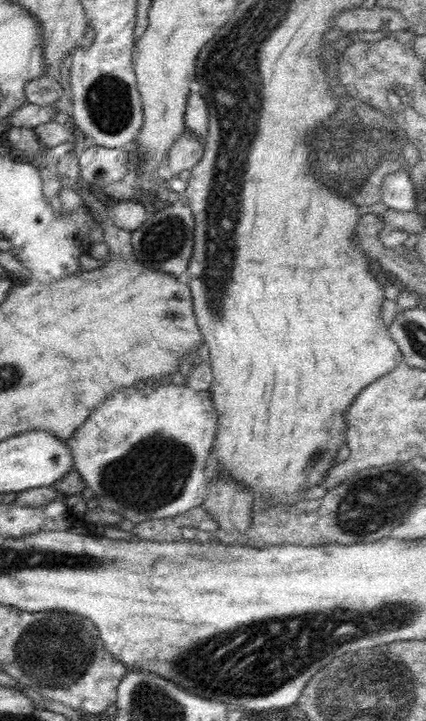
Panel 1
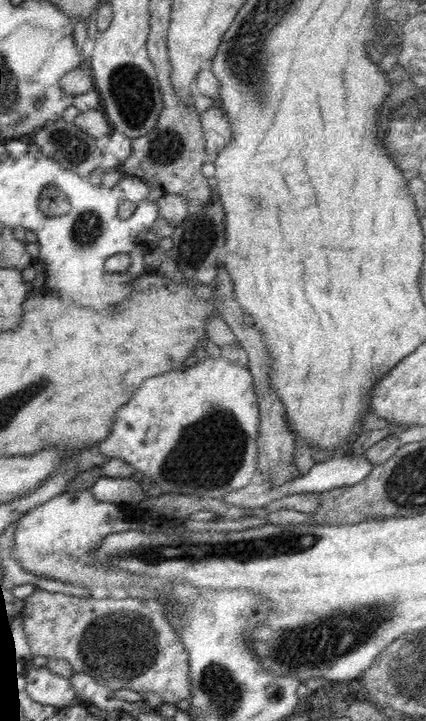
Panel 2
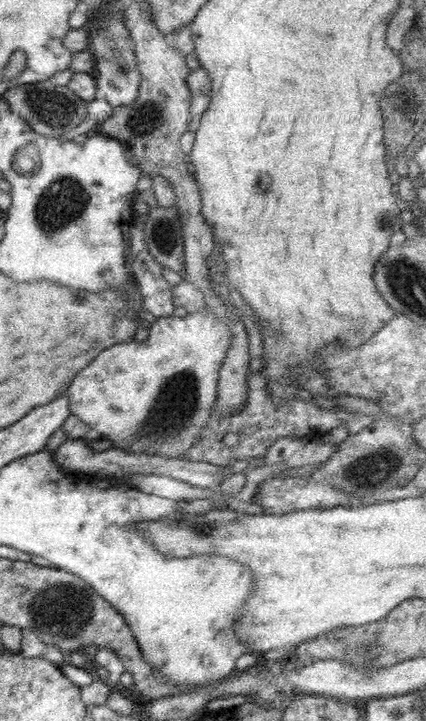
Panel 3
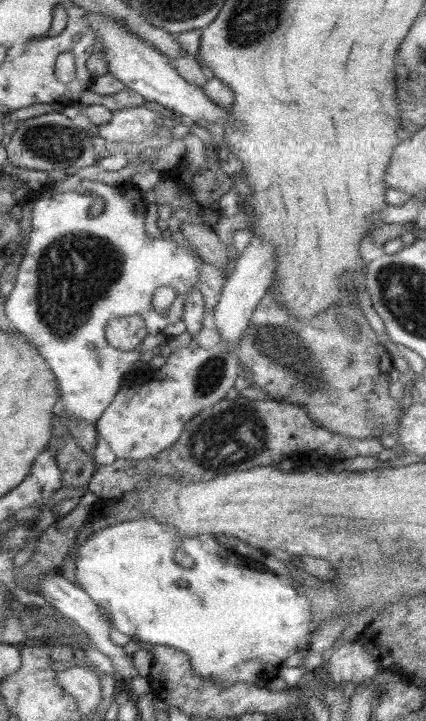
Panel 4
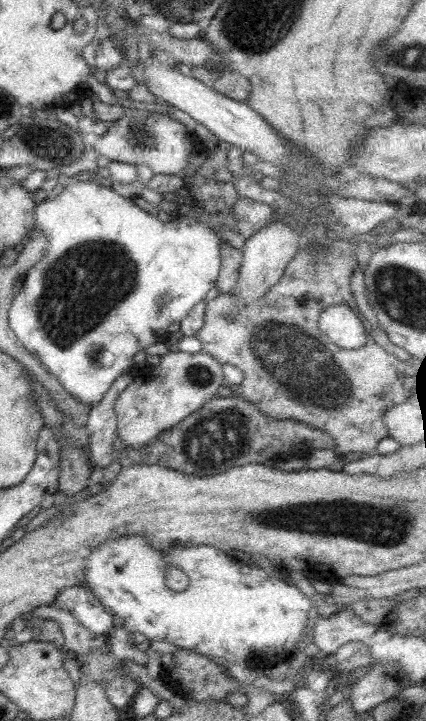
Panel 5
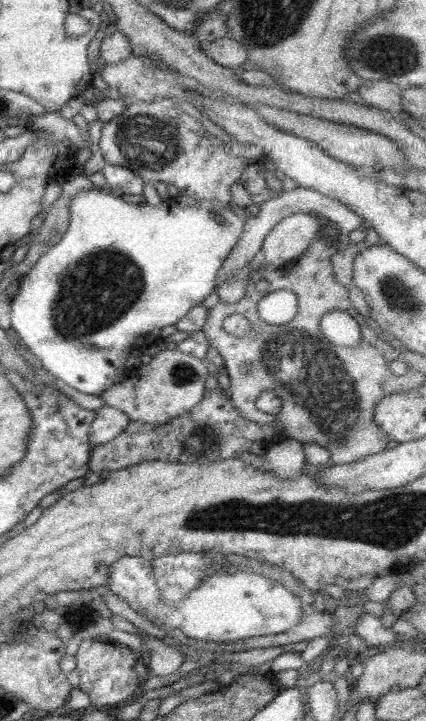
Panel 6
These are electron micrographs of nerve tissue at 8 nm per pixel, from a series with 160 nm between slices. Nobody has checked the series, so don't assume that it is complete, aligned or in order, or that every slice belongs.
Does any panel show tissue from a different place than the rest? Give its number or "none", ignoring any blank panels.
none

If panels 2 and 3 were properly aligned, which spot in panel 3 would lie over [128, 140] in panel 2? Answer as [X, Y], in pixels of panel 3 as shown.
[110, 108]

